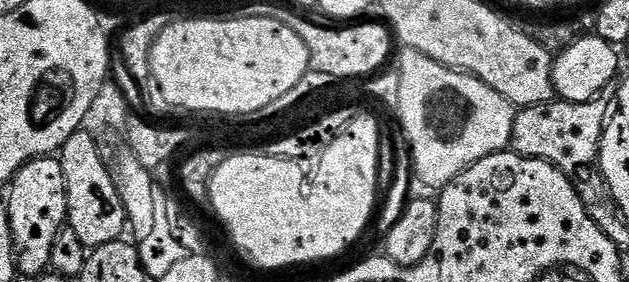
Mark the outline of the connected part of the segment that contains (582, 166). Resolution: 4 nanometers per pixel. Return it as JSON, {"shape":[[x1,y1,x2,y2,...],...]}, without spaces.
{"shape":[[602,94,578,104,557,98,548,100,546,104,520,109,509,139,512,151,554,164,568,180,573,181,575,190,582,198,589,198,593,187,603,180,598,164,601,159,601,139,611,116,611,100,607,97]]}

